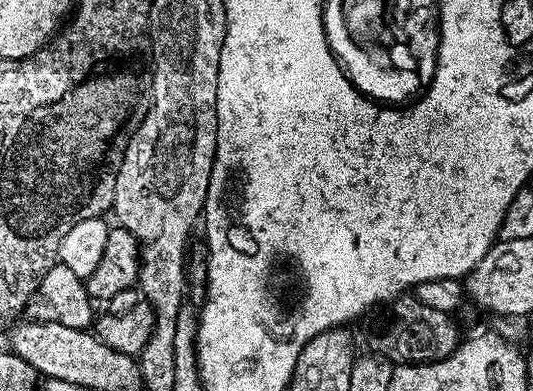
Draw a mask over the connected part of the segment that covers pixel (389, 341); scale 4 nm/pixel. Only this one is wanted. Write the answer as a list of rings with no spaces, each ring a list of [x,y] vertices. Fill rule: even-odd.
[[[403,296],[392,301],[389,309],[391,311],[371,334],[370,349],[385,356],[395,366],[425,366],[429,362],[440,362],[458,348],[461,335],[452,315],[437,312],[437,308],[421,304],[421,300],[414,296]]]

